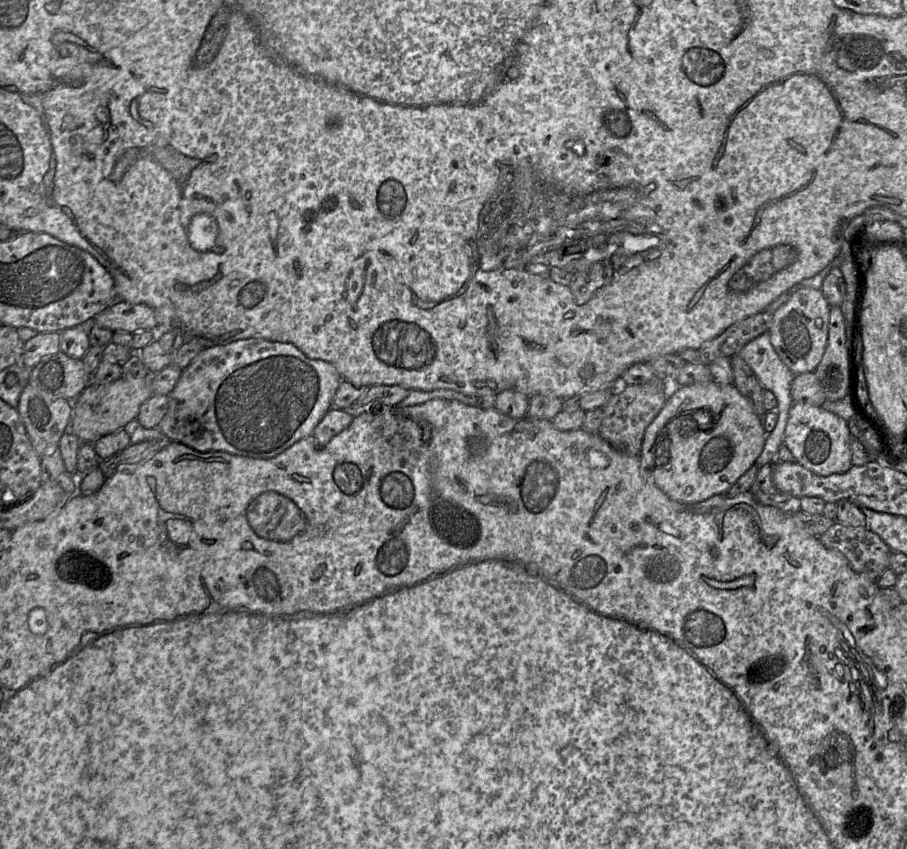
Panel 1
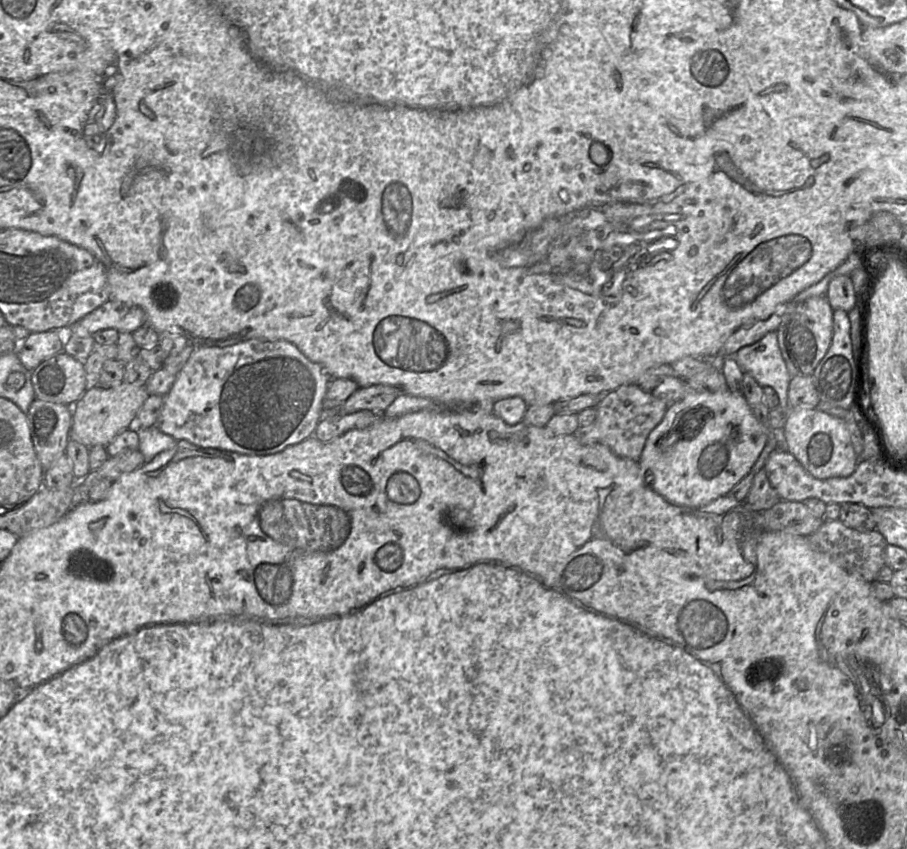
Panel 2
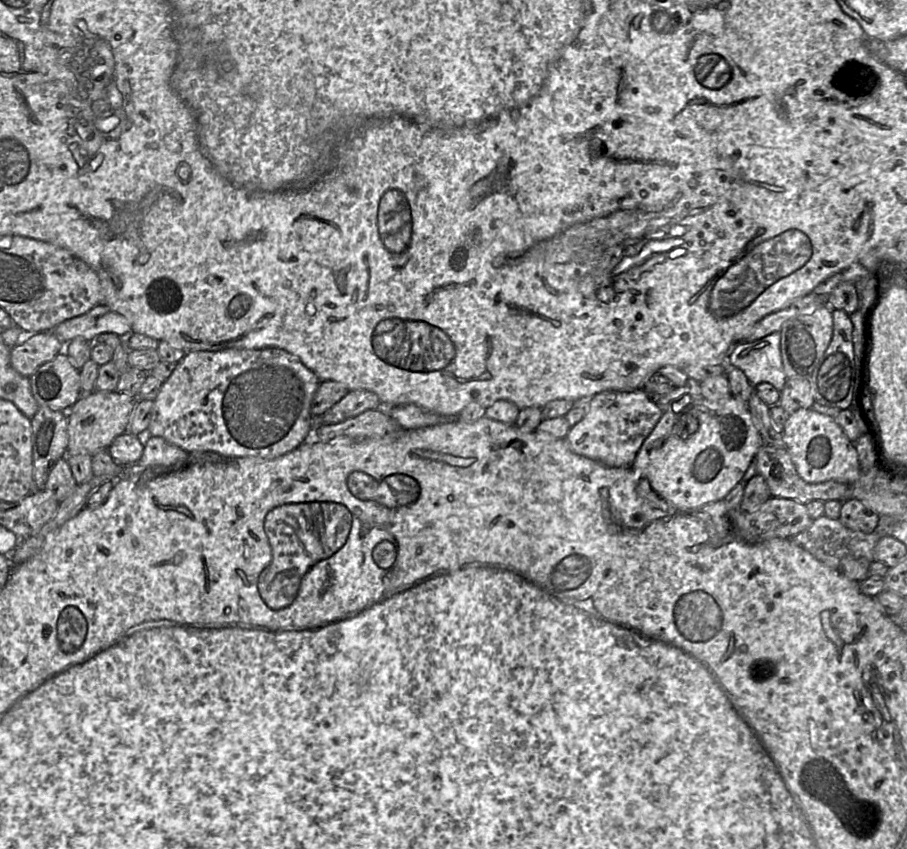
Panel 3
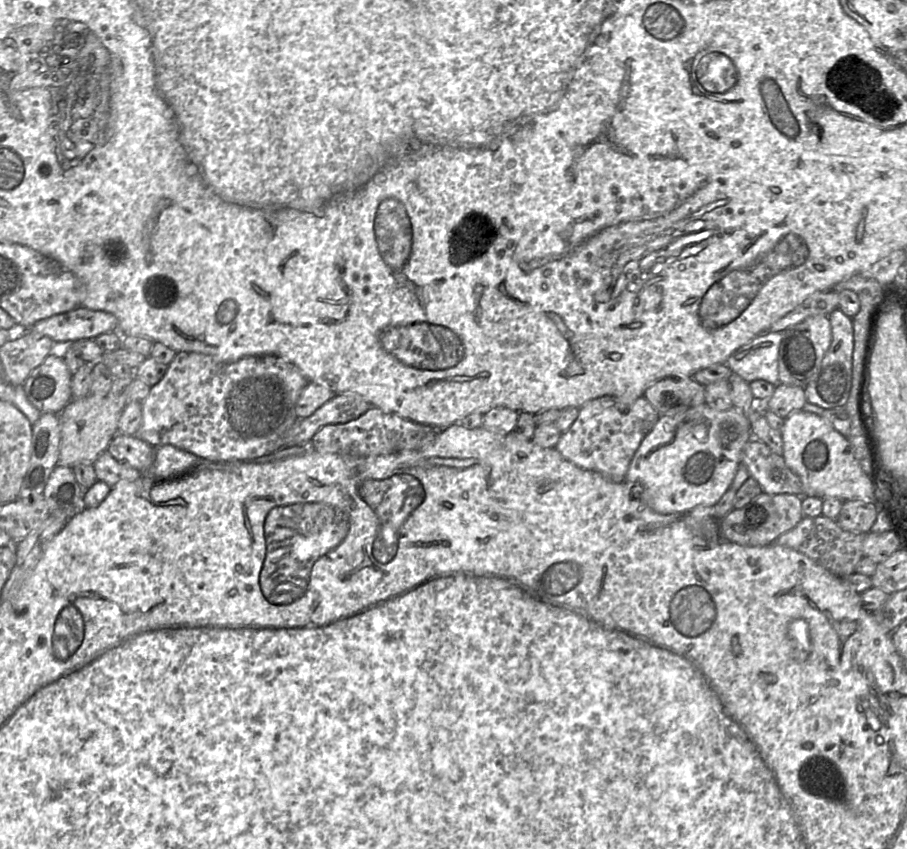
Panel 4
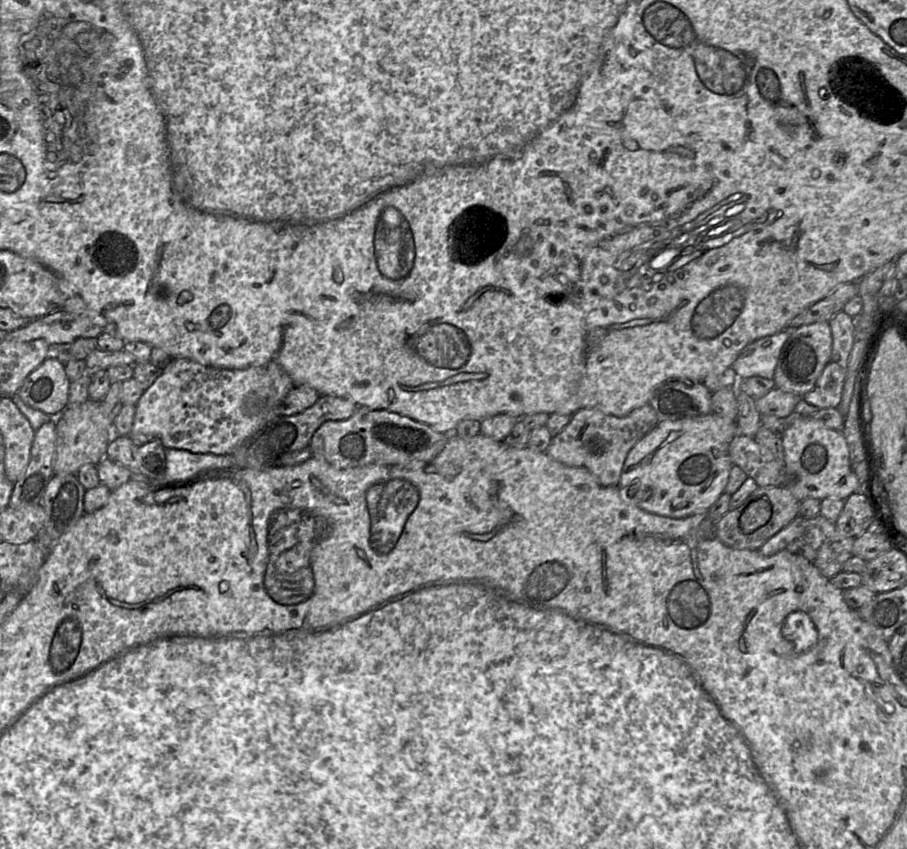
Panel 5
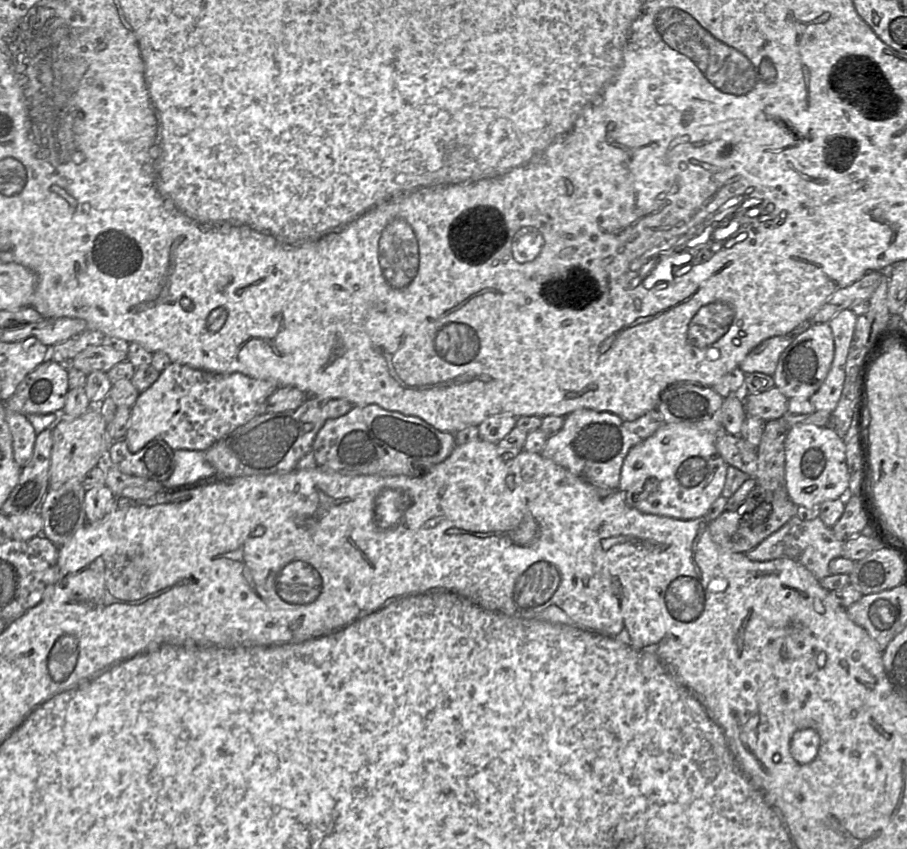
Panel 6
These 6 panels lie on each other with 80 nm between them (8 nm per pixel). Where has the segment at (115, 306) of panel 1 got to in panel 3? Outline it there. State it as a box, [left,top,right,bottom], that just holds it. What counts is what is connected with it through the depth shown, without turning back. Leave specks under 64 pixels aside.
[52,304,132,343]

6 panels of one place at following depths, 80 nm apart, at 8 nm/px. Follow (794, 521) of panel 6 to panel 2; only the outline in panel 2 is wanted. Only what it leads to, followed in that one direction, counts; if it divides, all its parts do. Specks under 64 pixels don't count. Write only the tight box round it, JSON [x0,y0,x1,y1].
[805,520,887,583]

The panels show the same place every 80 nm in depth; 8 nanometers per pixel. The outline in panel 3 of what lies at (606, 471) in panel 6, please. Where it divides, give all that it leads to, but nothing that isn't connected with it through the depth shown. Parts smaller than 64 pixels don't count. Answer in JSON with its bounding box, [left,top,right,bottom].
[565,389,664,467]

